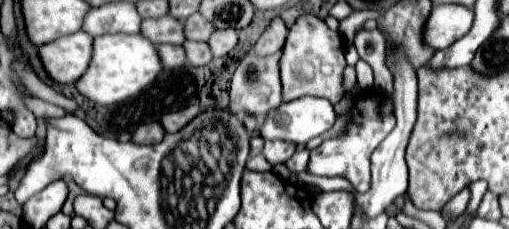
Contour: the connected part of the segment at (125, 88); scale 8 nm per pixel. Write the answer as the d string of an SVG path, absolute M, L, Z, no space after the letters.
M104 34L94 38L88 70L76 80L76 90L102 106L115 105L135 98L156 81L162 64L156 46L140 34Z

